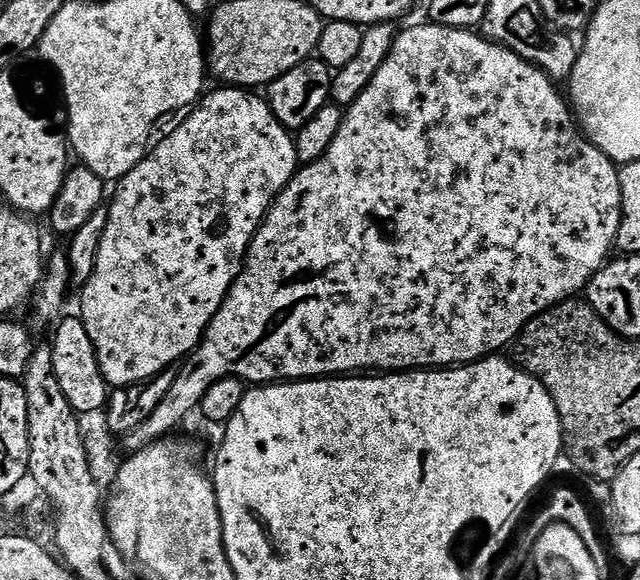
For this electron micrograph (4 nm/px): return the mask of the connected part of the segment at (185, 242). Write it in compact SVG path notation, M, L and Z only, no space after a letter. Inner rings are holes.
M219 86L216 92L210 92L208 91L198 105L186 113L188 116L184 124L177 125L159 145L156 143L143 157L142 162L133 166L133 170L129 170L129 174L125 174L123 179L118 181L116 188L119 189L116 190L115 197L112 200L110 197L109 200L109 222L101 238L97 266L89 282L81 288L83 292L81 319L85 330L89 330L89 338L93 338L101 374L112 389L130 388L133 384L152 380L161 370L178 365L198 348L207 332L209 322L213 322L217 310L221 310L221 302L225 302L229 290L235 285L235 279L239 277L239 271L243 268L253 238L258 234L259 227L263 225L267 211L273 201L279 197L283 187L295 177L300 167L294 135L284 128L281 122L277 122L273 110L262 95L238 86Z

